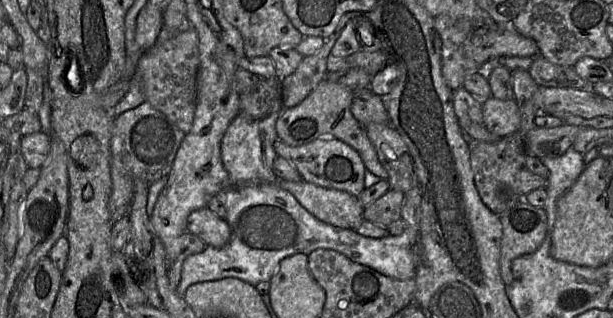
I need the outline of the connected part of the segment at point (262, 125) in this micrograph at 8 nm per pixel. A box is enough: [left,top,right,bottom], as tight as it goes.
[176,111,417,297]

